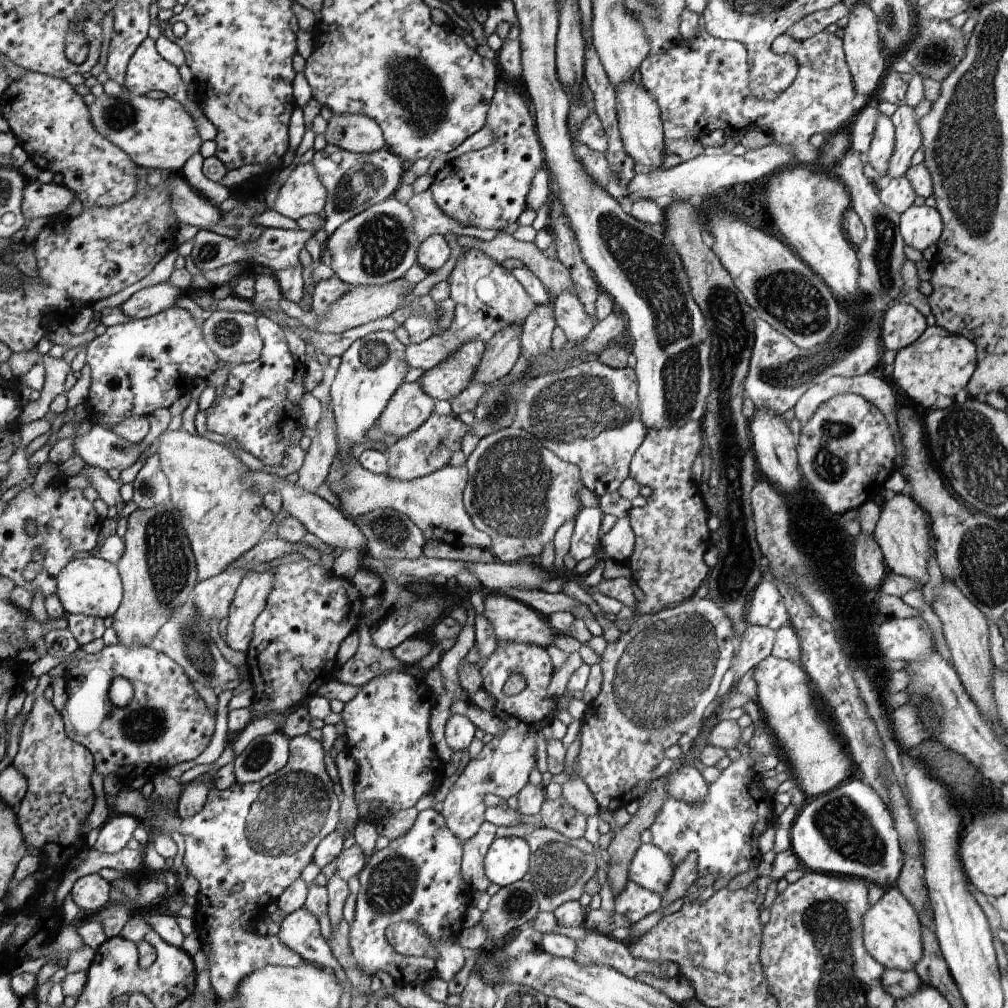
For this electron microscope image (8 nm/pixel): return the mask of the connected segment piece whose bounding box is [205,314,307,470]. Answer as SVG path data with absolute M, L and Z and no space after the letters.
M263 314L258 318L258 330L263 340L261 356L251 364L243 363L230 369L224 394L205 415L206 429L234 440L273 470L274 465L282 462L286 448L302 440L300 422L304 422L304 416L298 404L306 392L303 379L307 367L302 366L302 362L298 364L290 354L284 326Z

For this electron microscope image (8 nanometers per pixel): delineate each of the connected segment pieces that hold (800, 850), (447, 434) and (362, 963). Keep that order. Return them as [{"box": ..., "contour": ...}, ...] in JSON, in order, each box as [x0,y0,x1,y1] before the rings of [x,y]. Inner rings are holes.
[{"box":[790,773,903,886],"contour":[[[858,773],[834,789],[831,789],[829,792],[807,799],[804,806],[802,806],[802,808],[798,811],[797,817],[790,828],[790,839],[791,850],[794,852],[796,859],[799,861],[800,868],[805,870],[859,877],[866,879],[868,883],[872,882],[881,886],[881,884],[892,884],[892,882],[897,881],[903,866],[903,852],[901,844],[899,843],[899,835],[895,830],[894,820],[891,814],[888,813],[887,807],[881,802],[878,794],[876,794],[876,792],[868,784],[863,782]]]},{"box":[385,415,468,481],"contour":[[[432,415],[420,429],[389,448],[386,452],[388,463],[385,475],[400,481],[410,481],[427,476],[439,469],[449,468],[450,458],[456,450],[461,449],[467,428],[468,426],[453,415],[446,417]]]},{"box":[350,808,472,986],"contour":[[[433,808],[419,812],[415,826],[406,834],[390,841],[383,850],[377,851],[368,859],[364,869],[356,877],[360,889],[356,914],[350,926],[350,948],[359,967],[373,976],[377,970],[384,970],[398,983],[402,978],[408,982],[420,974],[420,986],[434,977],[434,960],[431,957],[404,955],[390,946],[385,930],[390,924],[404,921],[417,921],[432,944],[442,944],[452,937],[452,928],[462,929],[462,912],[470,906],[472,900],[472,886],[460,874],[460,860],[462,859],[462,841],[447,828],[446,818],[442,812]]]}]

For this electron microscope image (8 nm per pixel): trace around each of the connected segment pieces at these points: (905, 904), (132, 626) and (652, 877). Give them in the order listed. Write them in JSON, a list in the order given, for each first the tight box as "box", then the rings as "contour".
[{"box":[861,888,921,971],"contour":[[[888,888],[882,898],[870,906],[861,923],[863,944],[868,955],[882,967],[900,971],[913,971],[914,966],[921,960],[920,929],[918,912],[897,888]]]},{"box":[112,501,198,647],"contour":[[[170,501],[165,504],[156,503],[150,509],[137,508],[134,510],[128,518],[128,530],[123,537],[123,542],[125,552],[117,563],[123,582],[123,601],[119,611],[113,617],[112,627],[122,645],[149,647],[164,624],[171,620],[171,615],[176,608],[183,606],[188,601],[188,594],[197,586],[198,570],[195,566],[195,557],[183,526],[183,515]]]},{"box":[627,842,675,896],"contour":[[[648,842],[642,844],[634,854],[629,863],[627,878],[662,896],[670,887],[675,870],[671,864],[671,857]]]}]

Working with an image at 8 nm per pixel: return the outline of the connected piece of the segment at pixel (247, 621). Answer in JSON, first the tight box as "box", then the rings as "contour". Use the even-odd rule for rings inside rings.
{"box":[223,567,276,651],"contour":[[[273,567],[262,574],[250,570],[240,582],[229,609],[228,624],[223,627],[224,640],[232,650],[246,651],[249,648],[254,622],[267,607],[266,598],[272,591],[276,569]]]}

